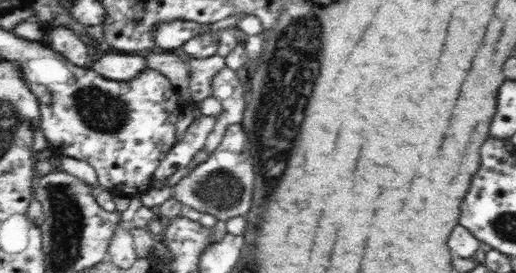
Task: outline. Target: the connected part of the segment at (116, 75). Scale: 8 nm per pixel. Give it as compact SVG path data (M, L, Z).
M116 52L98 57L96 63L90 63L90 67L109 82L118 83L132 79L147 65L141 56Z

